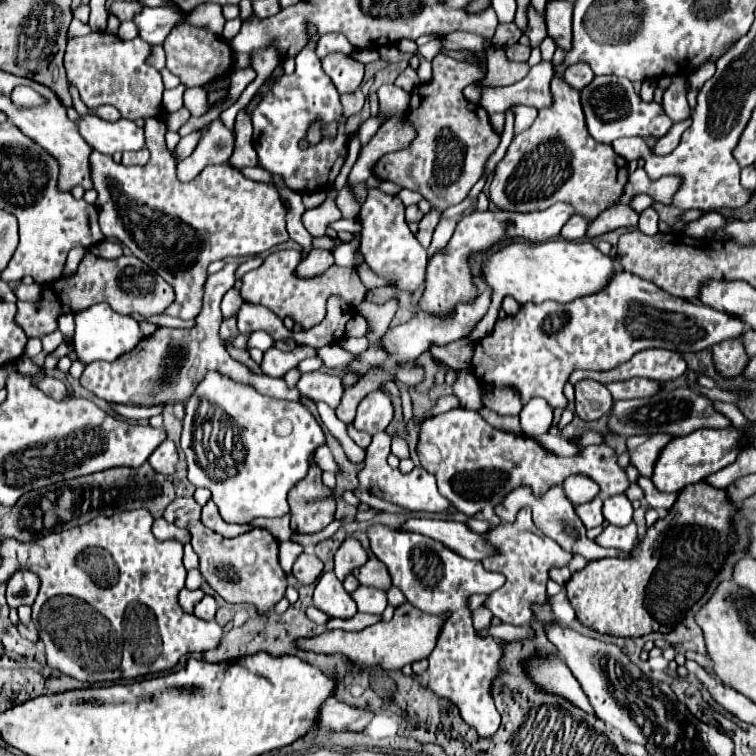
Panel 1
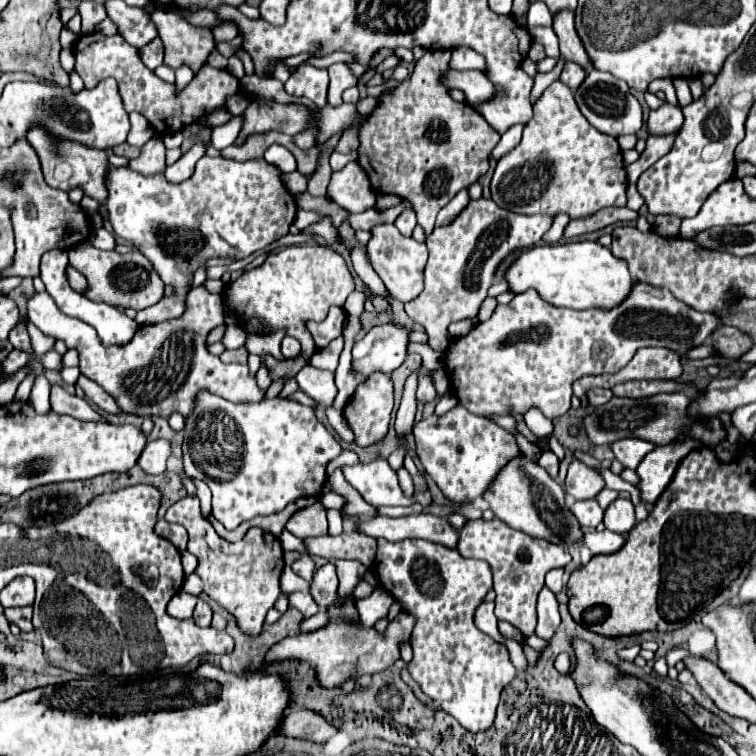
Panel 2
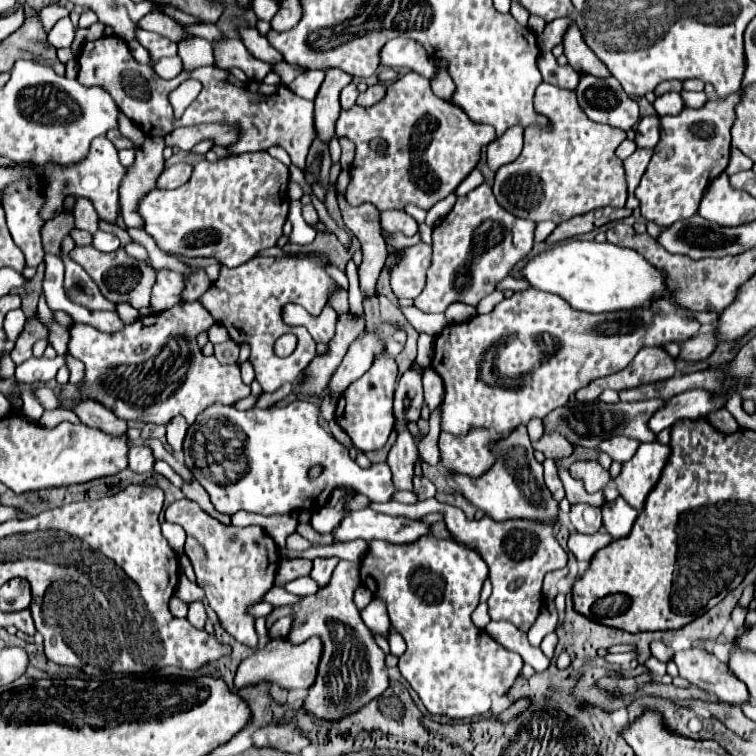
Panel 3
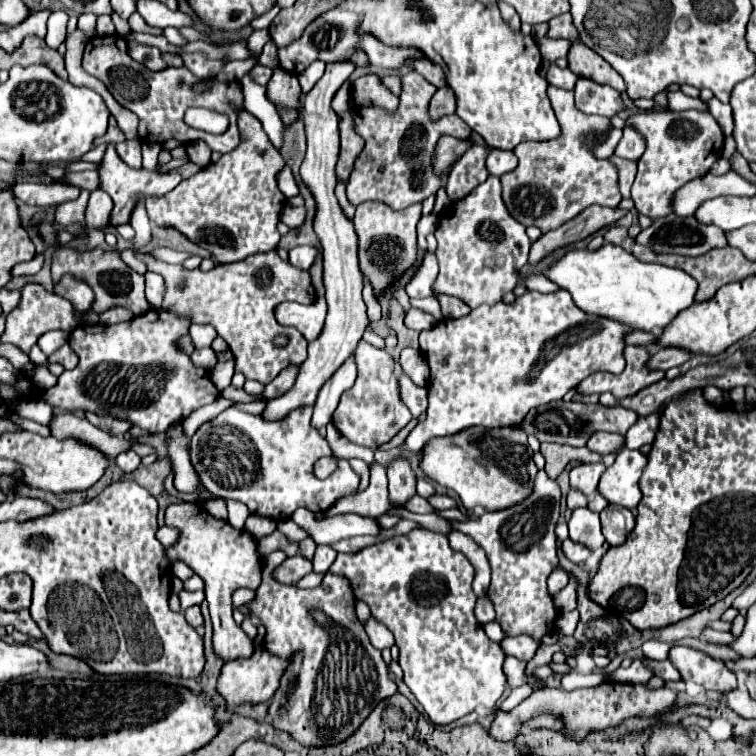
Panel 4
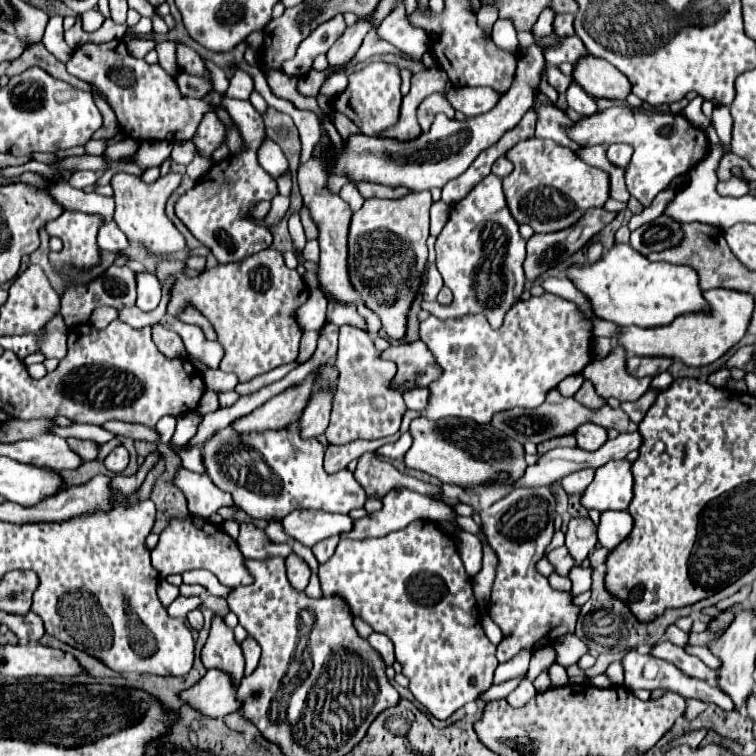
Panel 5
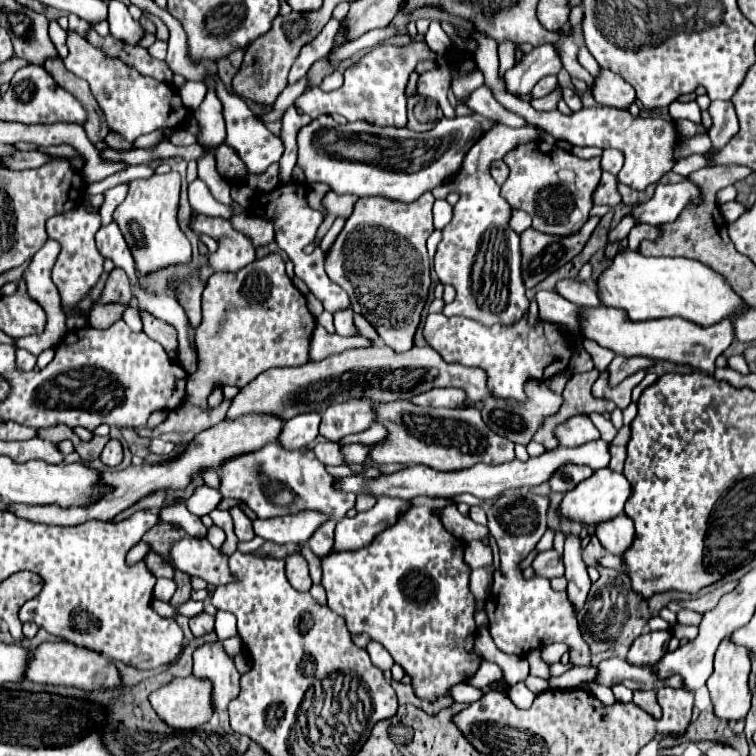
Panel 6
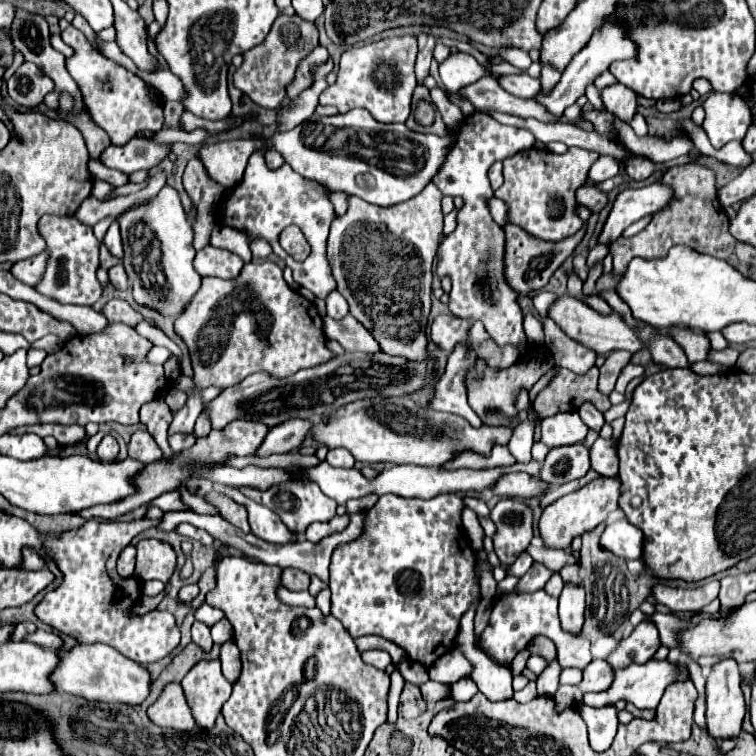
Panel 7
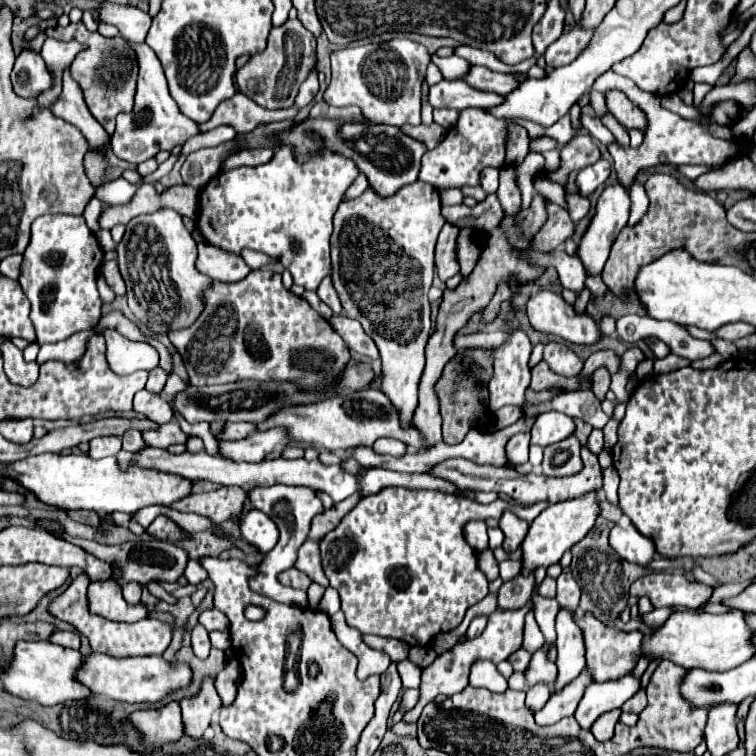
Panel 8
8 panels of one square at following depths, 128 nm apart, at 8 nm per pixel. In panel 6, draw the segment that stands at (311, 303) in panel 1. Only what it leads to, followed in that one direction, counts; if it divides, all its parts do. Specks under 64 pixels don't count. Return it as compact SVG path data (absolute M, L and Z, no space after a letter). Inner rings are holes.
M268 254L262 260L254 260L236 274L212 274L202 292L202 324L196 330L198 370L190 374L186 386L186 402L204 408L208 396L216 386L246 386L256 374L276 366L304 366L310 362L310 342L316 328L316 318L306 306L302 292L290 282L284 270L280 254Z

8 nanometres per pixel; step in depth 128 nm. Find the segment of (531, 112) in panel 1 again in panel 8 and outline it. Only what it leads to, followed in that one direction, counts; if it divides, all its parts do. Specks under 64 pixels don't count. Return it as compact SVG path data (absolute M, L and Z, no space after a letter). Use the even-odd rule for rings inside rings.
M484 168L480 172L480 186L486 194L494 194L498 190L498 168Z

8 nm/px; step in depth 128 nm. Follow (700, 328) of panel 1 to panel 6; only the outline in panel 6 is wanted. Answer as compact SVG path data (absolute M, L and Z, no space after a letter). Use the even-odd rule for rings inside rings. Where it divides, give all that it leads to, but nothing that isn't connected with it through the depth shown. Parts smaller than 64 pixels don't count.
M442 312L428 314L424 338L444 360L486 370L488 386L498 398L524 400L526 380L548 380L550 376L562 372L570 362L570 350L562 332L552 322L544 320L538 320L536 326L528 326L526 316L512 326L512 330L504 330L504 326L480 326L480 322L470 318L448 318ZM344 444L340 448L342 456L344 456L344 464L350 466L350 464L362 464L366 458L368 458L368 448L362 446L362 444Z

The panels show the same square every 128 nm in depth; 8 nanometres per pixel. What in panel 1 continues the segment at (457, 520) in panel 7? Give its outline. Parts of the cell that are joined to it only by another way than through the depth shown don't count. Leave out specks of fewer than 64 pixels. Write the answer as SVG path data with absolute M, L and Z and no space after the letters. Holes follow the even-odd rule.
M376 524L368 528L368 536L372 552L386 564L392 576L392 586L400 588L412 606L434 616L450 612L446 614L436 646L428 656L428 688L438 698L450 700L460 710L462 720L482 738L492 736L500 726L500 714L492 698L492 682L502 674L500 660L504 652L492 636L480 636L474 630L468 598L472 594L492 594L504 584L504 574L490 572L482 562L462 558L444 548L444 544L424 538L422 534L398 532Z

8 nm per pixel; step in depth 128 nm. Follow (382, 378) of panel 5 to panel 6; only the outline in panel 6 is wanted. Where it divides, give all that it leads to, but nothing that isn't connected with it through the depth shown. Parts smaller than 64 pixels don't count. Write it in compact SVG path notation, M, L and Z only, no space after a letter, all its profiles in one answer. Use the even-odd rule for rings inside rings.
M344 308L344 310L334 312L334 326L336 326L336 332L340 336L356 336L356 328L354 328L352 316L354 316L352 308ZM342 402L328 406L328 410L322 412L320 434L336 442L342 436L366 430L374 422L372 406L374 402Z

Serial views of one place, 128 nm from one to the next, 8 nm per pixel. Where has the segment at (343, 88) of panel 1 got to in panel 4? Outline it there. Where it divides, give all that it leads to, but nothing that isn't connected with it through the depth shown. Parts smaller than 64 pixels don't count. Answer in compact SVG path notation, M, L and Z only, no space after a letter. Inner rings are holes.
M338 60L328 62L324 76L316 82L316 86L304 96L304 124L306 124L306 138L308 138L308 152L300 166L300 176L306 188L312 192L316 200L316 216L314 216L314 232L322 244L324 254L324 288L326 288L326 302L328 302L328 316L324 322L324 328L316 340L308 344L308 358L300 366L300 374L294 382L294 386L272 400L268 400L262 418L268 422L282 420L292 410L302 406L312 406L316 402L316 394L322 388L322 384L340 368L342 362L346 362L356 342L362 338L364 328L368 326L366 306L362 302L362 274L358 268L358 242L352 220L344 214L340 208L334 188L336 188L336 162L340 154L340 136L338 136L338 116L330 108L330 100L336 94L336 90L342 86L344 80L354 72L356 64L350 60Z

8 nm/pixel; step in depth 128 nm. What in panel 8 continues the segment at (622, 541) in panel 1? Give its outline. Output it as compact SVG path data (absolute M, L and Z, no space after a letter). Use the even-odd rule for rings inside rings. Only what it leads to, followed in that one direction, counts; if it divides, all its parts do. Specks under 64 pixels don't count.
M534 574L516 576L510 582L504 582L498 590L498 608L500 610L518 610L528 604L534 592Z

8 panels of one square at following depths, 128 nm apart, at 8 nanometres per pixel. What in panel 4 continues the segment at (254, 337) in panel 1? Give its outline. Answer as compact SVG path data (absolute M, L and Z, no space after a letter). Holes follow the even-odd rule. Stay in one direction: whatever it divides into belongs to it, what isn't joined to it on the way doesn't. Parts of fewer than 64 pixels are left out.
M192 324L190 330L188 330L190 338L192 338L192 344L194 348L210 348L214 336L216 336L216 330L212 326L202 326L202 324Z

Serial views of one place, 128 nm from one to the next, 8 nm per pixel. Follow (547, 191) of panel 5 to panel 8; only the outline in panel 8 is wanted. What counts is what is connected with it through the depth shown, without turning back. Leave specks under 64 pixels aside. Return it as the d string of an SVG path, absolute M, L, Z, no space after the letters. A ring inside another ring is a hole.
M582 134L582 136L576 136L570 144L566 144L560 150L560 160L562 160L560 168L554 174L548 174L548 176L552 180L556 180L558 184L564 184L570 170L582 170L584 166L600 160L600 150L590 136ZM508 166L500 168L500 188L498 188L498 200L506 214L518 214L520 210L520 190L514 180L514 170ZM548 202L548 222L540 228L540 232L534 236L532 250L540 252L552 252L556 250L566 238L570 238L574 232L574 222L570 220L568 212L562 206L556 206Z

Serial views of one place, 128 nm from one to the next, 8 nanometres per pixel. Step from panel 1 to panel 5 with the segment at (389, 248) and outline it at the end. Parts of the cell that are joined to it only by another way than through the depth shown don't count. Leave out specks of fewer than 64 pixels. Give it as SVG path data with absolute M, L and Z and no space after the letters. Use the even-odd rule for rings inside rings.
M430 266L428 268L428 272L426 272L426 282L424 282L424 290L422 290L422 294L424 294L424 300L428 300L428 302L434 302L436 300L436 296L438 296L438 292L442 290L442 278L440 278L440 272L436 270L436 266Z

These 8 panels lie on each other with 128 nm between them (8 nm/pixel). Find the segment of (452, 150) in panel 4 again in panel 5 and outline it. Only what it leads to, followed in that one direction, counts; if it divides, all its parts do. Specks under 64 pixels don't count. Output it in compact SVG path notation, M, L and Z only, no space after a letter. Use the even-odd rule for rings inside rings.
M534 44L530 48L522 48L512 86L494 106L494 110L472 118L448 118L438 114L432 128L412 140L366 136L362 132L350 134L346 140L342 140L340 152L330 160L330 174L346 176L352 184L372 182L392 188L402 186L410 192L422 192L434 186L442 188L448 180L460 176L482 150L496 144L504 132L512 130L522 120L526 110L534 104L534 92L540 86L544 68L546 58L540 46Z

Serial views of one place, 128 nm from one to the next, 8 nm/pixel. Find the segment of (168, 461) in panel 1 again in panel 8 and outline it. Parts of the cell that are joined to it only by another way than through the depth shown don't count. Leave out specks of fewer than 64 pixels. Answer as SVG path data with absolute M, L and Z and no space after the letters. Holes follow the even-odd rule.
M102 436L102 438L92 438L88 446L90 446L88 456L100 460L100 458L114 456L122 448L122 440L118 436Z

